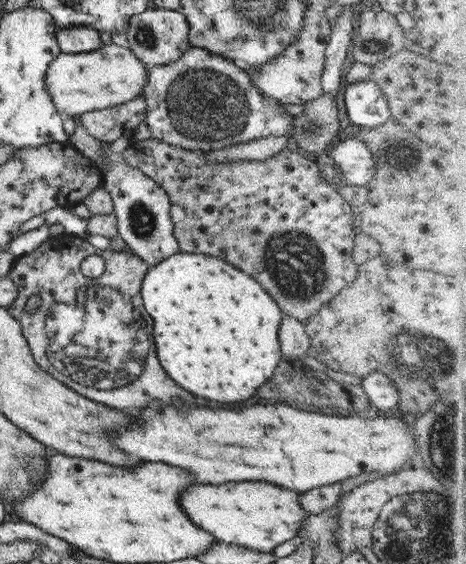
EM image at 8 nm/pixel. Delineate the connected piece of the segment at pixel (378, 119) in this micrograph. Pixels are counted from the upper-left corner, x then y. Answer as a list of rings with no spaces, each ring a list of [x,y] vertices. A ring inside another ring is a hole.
[[[372,78],[347,84],[343,105],[349,122],[359,127],[377,127],[392,119],[387,101]]]

